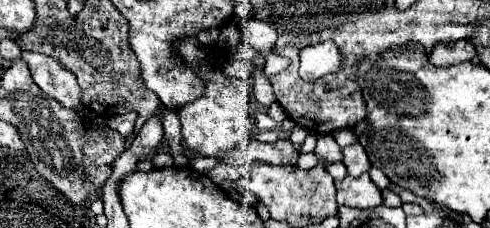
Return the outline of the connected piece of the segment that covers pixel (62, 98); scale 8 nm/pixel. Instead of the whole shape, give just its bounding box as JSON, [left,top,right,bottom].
[21,51,81,111]

